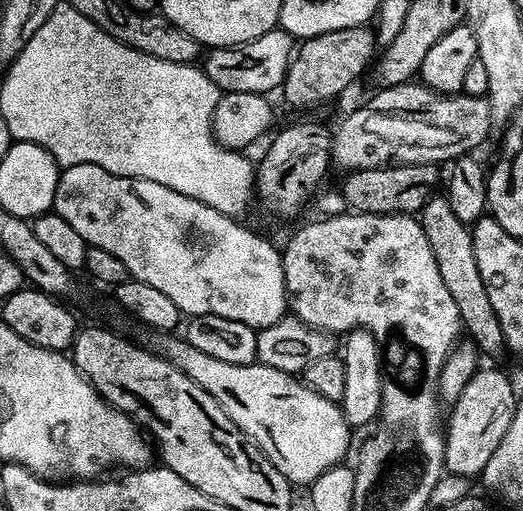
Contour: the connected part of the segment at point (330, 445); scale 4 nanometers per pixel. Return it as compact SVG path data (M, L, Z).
M165 333L155 344L156 350L175 369L195 381L239 425L239 429L283 473L290 484L313 483L329 467L336 467L349 451L351 428L338 404L327 401L308 387L296 374L289 374L266 364L255 362L231 365L231 361L215 361L215 357L195 349L184 337Z

